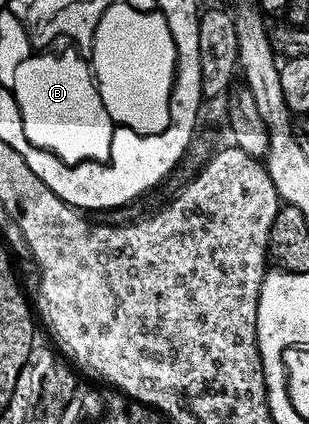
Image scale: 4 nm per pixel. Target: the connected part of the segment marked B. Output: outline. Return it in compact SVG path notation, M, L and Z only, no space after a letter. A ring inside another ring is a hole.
M44 51L23 63L16 73L17 112L25 118L28 140L56 149L66 159L76 159L72 147L74 129L62 129L62 123L94 123L94 158L107 162L114 151L112 119L102 103L91 66L76 55L48 55Z

